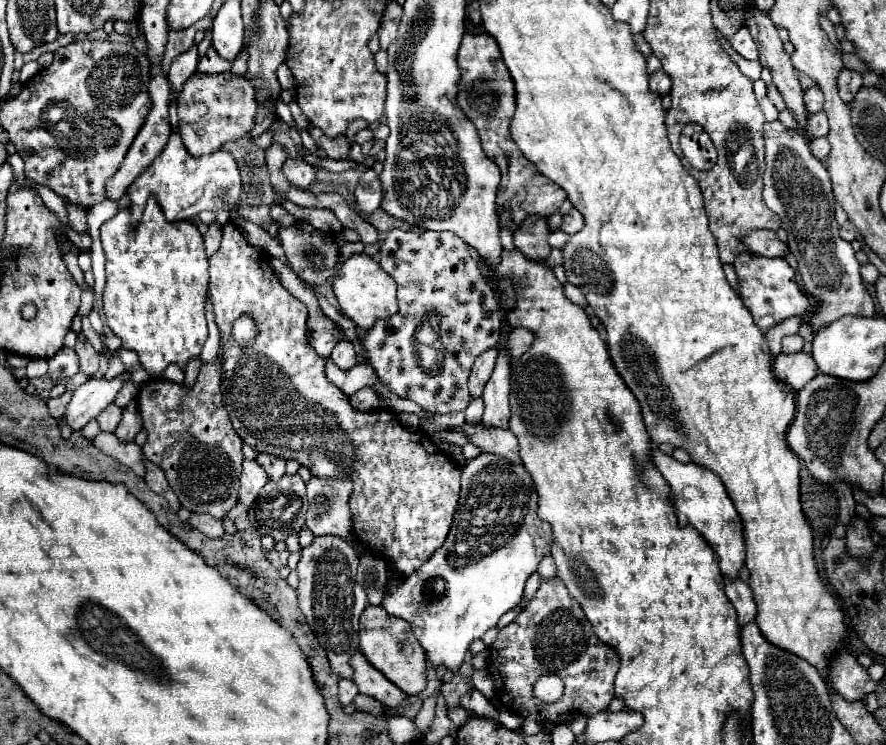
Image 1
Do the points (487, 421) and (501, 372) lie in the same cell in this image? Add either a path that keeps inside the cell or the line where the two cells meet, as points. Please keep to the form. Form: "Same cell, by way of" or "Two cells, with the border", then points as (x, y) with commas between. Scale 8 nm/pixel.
Same cell, by way of (493, 415)

